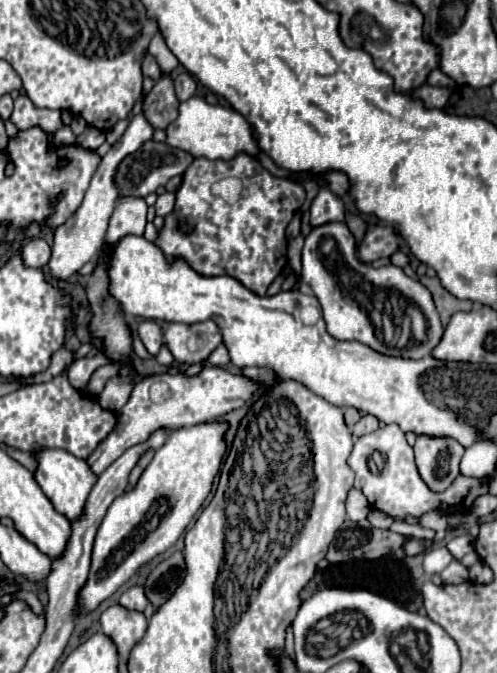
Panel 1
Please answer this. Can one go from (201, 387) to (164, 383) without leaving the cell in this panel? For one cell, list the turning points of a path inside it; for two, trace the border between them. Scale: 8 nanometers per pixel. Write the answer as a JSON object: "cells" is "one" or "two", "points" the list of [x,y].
{"cells":"one","points":[[165,381]]}

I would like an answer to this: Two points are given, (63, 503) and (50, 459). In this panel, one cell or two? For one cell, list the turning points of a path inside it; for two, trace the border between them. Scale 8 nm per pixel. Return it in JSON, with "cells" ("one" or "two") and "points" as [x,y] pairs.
{"cells":"one","points":[[69,486]]}

